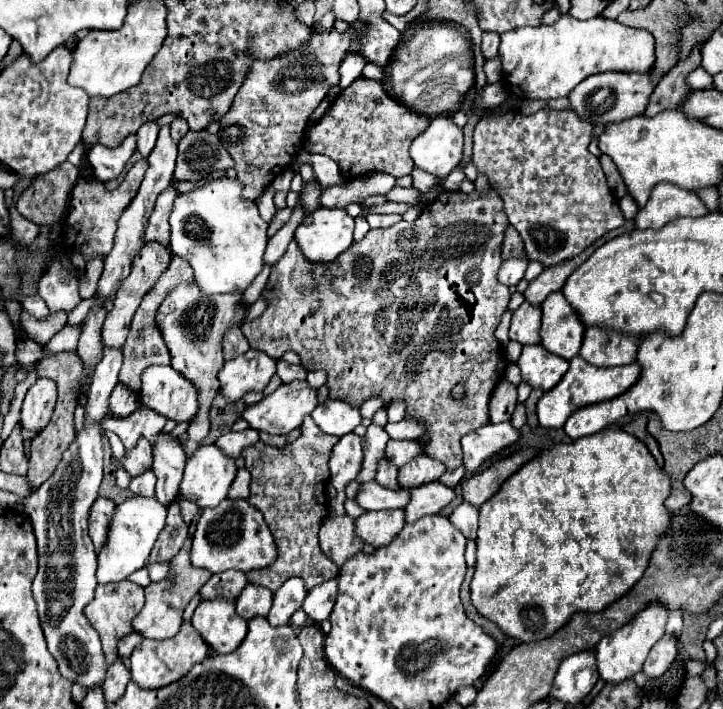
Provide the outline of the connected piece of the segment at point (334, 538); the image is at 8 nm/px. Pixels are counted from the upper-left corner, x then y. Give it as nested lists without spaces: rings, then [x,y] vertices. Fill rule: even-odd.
[[[348,514],[338,518],[326,518],[320,528],[320,546],[324,554],[334,560],[336,566],[344,564],[354,552],[360,552],[364,542],[356,536],[354,518]]]

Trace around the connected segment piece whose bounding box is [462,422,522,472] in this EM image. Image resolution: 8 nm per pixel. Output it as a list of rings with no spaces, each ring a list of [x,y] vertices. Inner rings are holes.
[[[510,422],[502,424],[484,424],[478,430],[466,434],[462,438],[462,450],[464,450],[464,468],[468,472],[474,472],[480,468],[480,464],[500,450],[516,444],[520,440],[520,430],[516,430]]]

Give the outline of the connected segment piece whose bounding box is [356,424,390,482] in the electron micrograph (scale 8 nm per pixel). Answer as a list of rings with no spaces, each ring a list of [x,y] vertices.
[[[368,426],[366,436],[362,438],[362,448],[364,448],[364,464],[362,464],[362,472],[358,474],[358,482],[368,482],[374,478],[374,464],[378,464],[378,460],[384,454],[386,442],[390,440],[390,436],[386,434],[384,428],[380,426]]]

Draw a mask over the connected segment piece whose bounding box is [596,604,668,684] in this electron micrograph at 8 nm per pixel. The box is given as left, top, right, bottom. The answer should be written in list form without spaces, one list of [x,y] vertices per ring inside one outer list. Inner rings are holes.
[[[650,604],[634,620],[630,620],[610,636],[604,636],[596,646],[596,666],[598,666],[600,678],[606,684],[620,684],[622,680],[628,680],[634,674],[638,674],[656,640],[664,636],[666,620],[668,620],[668,610],[662,608],[660,604]]]

